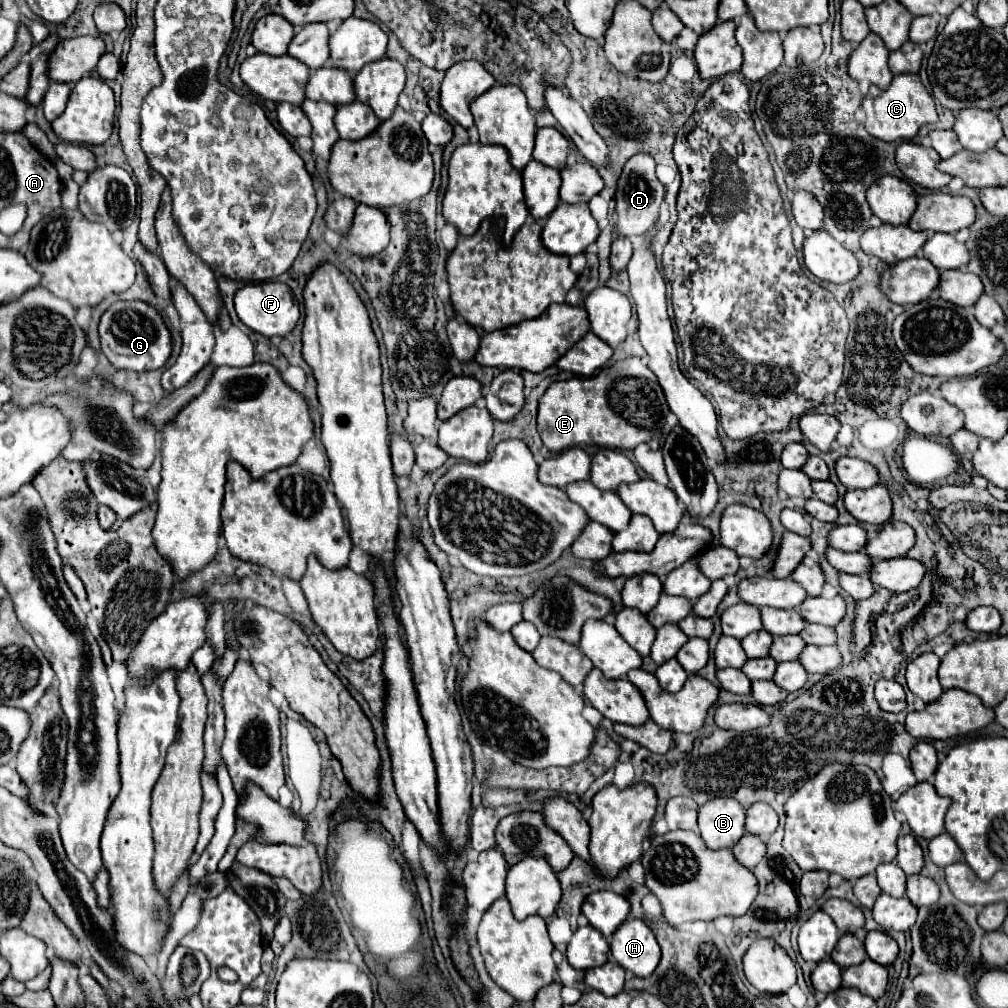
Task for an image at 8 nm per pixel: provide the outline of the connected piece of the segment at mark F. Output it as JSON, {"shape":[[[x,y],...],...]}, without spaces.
{"shape":[[[256,282],[256,284],[246,284],[244,288],[240,288],[234,296],[234,304],[236,304],[236,314],[238,318],[252,328],[254,332],[262,334],[262,336],[286,336],[292,332],[292,328],[296,326],[298,318],[300,318],[300,308],[298,308],[298,300],[294,298],[292,290],[282,284],[282,282]]]}

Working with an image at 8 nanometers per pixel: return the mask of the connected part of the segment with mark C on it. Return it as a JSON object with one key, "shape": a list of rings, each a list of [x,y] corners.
{"shape":[[[900,74],[894,76],[892,84],[886,90],[870,86],[870,92],[864,96],[862,108],[866,112],[866,130],[880,140],[894,142],[894,140],[912,140],[920,126],[934,124],[938,120],[936,106],[924,84],[920,82],[918,74]]]}

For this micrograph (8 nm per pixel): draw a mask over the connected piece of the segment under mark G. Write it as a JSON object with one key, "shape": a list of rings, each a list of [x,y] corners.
{"shape":[[[114,302],[100,318],[100,342],[104,356],[124,370],[158,370],[162,368],[172,352],[172,334],[166,328],[160,312],[146,302]]]}

